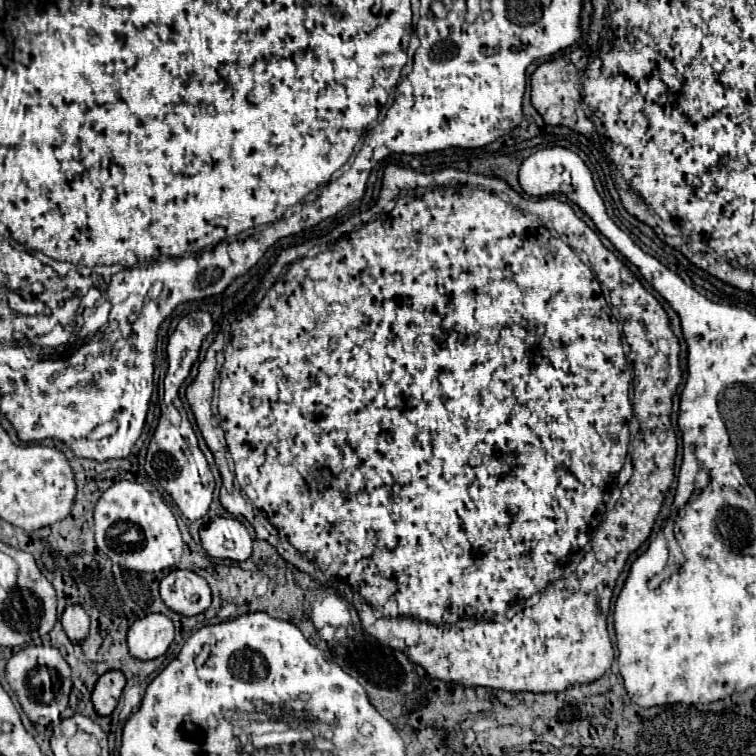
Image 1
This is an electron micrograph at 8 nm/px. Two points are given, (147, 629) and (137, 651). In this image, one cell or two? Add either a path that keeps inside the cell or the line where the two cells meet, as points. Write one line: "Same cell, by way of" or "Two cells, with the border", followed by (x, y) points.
Same cell, by way of (148, 640)

